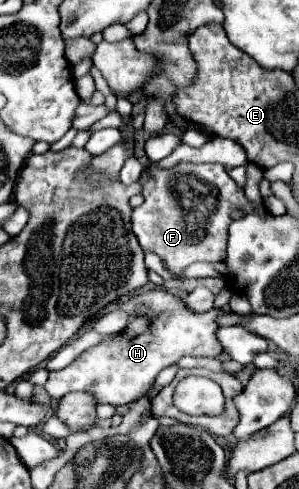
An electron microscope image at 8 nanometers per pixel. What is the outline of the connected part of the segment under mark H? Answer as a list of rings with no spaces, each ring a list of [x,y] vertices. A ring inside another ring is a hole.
[[[162,288],[134,296],[124,302],[122,310],[130,312],[132,318],[118,336],[82,352],[70,366],[50,372],[44,388],[52,398],[62,398],[70,392],[90,392],[92,396],[98,396],[98,404],[132,404],[134,400],[146,396],[158,372],[170,364],[176,364],[178,358],[218,356],[222,352],[222,346],[216,340],[216,316],[222,314],[222,310],[212,308],[210,312],[194,314],[180,298]],[[138,304],[146,304],[150,312],[140,316],[136,312]]]

